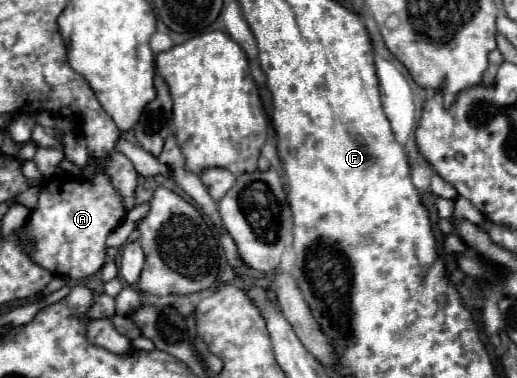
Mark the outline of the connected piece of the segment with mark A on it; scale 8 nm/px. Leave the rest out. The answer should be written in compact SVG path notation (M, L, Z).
M96 173L94 179L74 181L66 179L66 187L60 187L64 179L52 179L42 185L38 207L32 209L24 237L32 259L56 275L68 275L70 279L84 279L94 275L106 259L106 235L110 235L122 219L126 209L122 207L118 191L112 187L104 173Z

